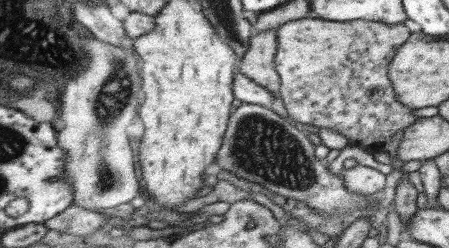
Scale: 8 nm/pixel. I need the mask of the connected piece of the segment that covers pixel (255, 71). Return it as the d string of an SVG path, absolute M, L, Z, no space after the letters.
M277 28L259 32L251 39L251 46L247 49L243 59L239 60L239 72L246 78L255 80L275 94L275 104L271 104L276 114L286 117L289 122L295 122L285 110L285 100L281 96L281 79L276 68L276 55L279 48Z

